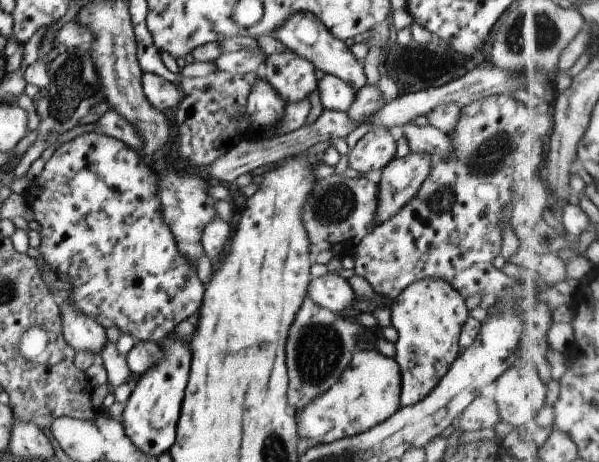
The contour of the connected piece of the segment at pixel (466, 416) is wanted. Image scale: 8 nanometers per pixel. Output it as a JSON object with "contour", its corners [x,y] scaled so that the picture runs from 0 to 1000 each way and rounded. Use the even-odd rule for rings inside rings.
{"contour":[[[798,857],[773,885],[761,918],[770,933],[790,935],[823,926],[831,913],[825,864]]]}

